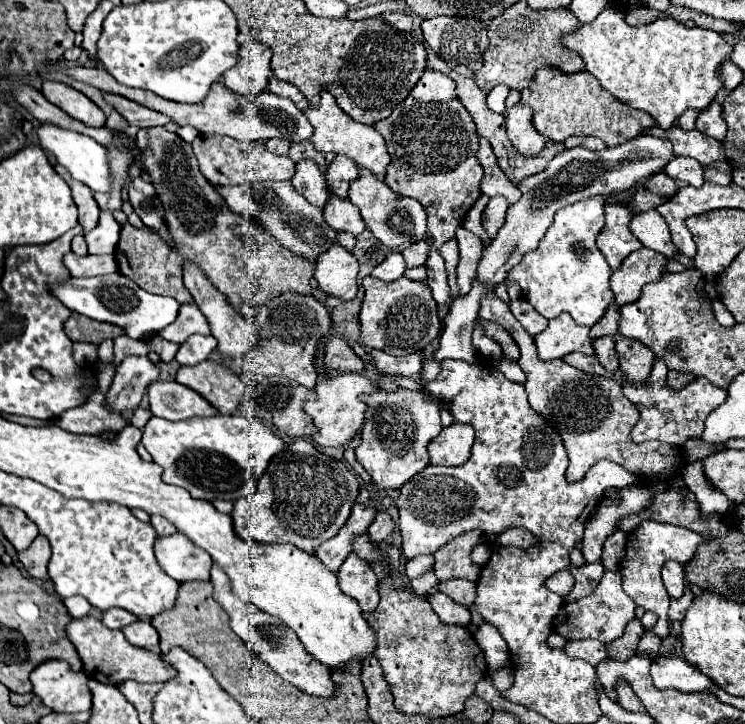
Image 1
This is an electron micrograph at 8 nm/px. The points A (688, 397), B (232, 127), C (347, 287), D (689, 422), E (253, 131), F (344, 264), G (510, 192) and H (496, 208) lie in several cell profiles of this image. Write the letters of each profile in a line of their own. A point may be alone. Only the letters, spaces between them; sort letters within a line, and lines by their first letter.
A D
B E
C F
G
H

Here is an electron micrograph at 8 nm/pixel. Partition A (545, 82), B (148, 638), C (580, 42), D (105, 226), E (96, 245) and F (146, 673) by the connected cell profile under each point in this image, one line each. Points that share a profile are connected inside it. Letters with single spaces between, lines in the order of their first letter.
A
B
C
D E
F

